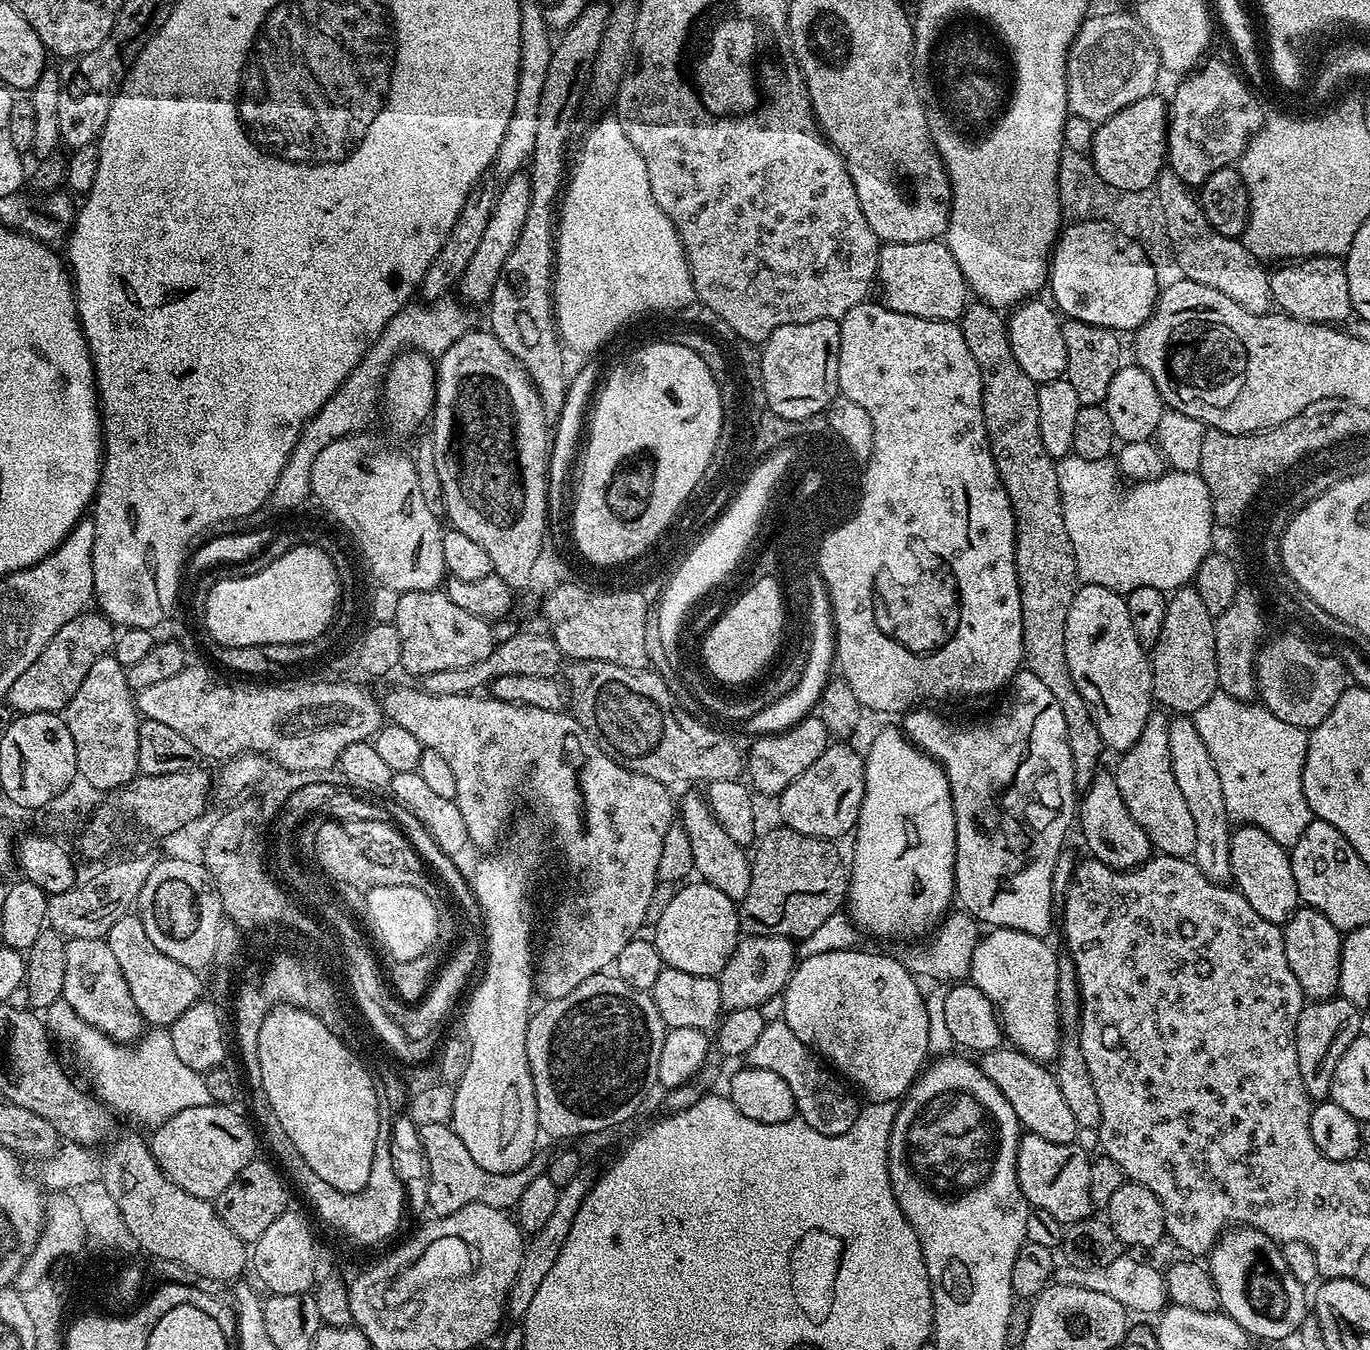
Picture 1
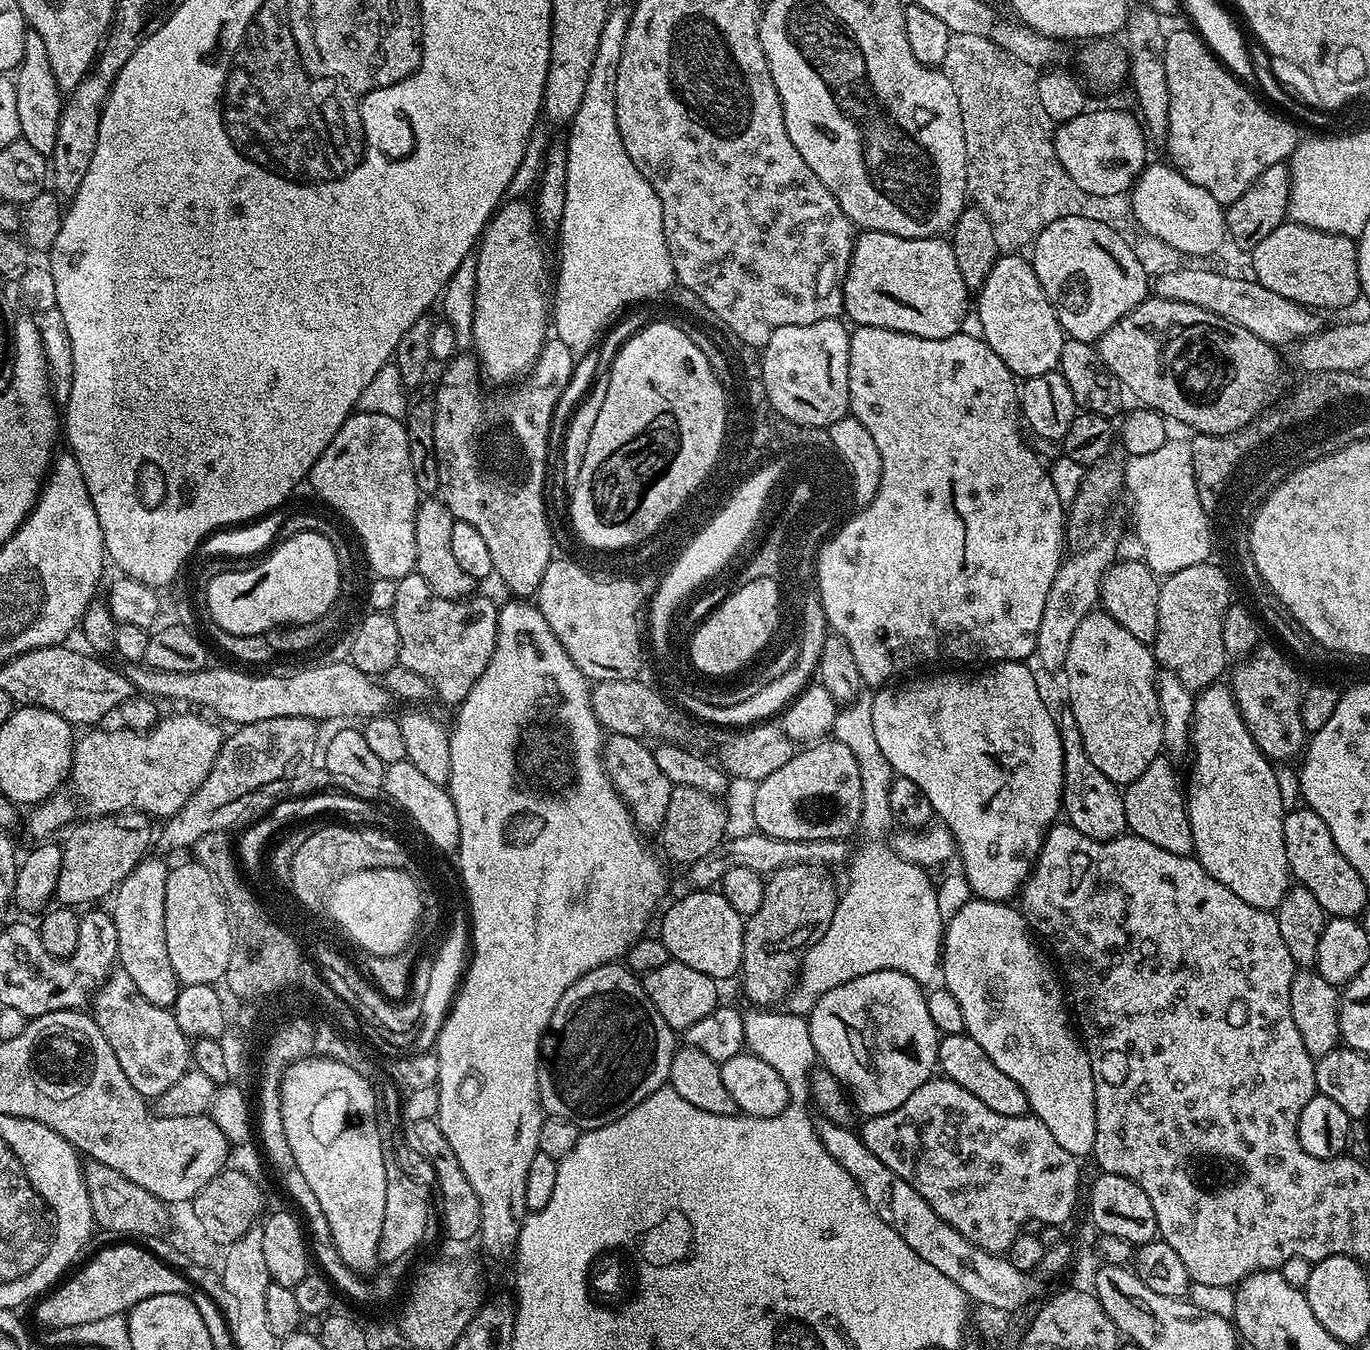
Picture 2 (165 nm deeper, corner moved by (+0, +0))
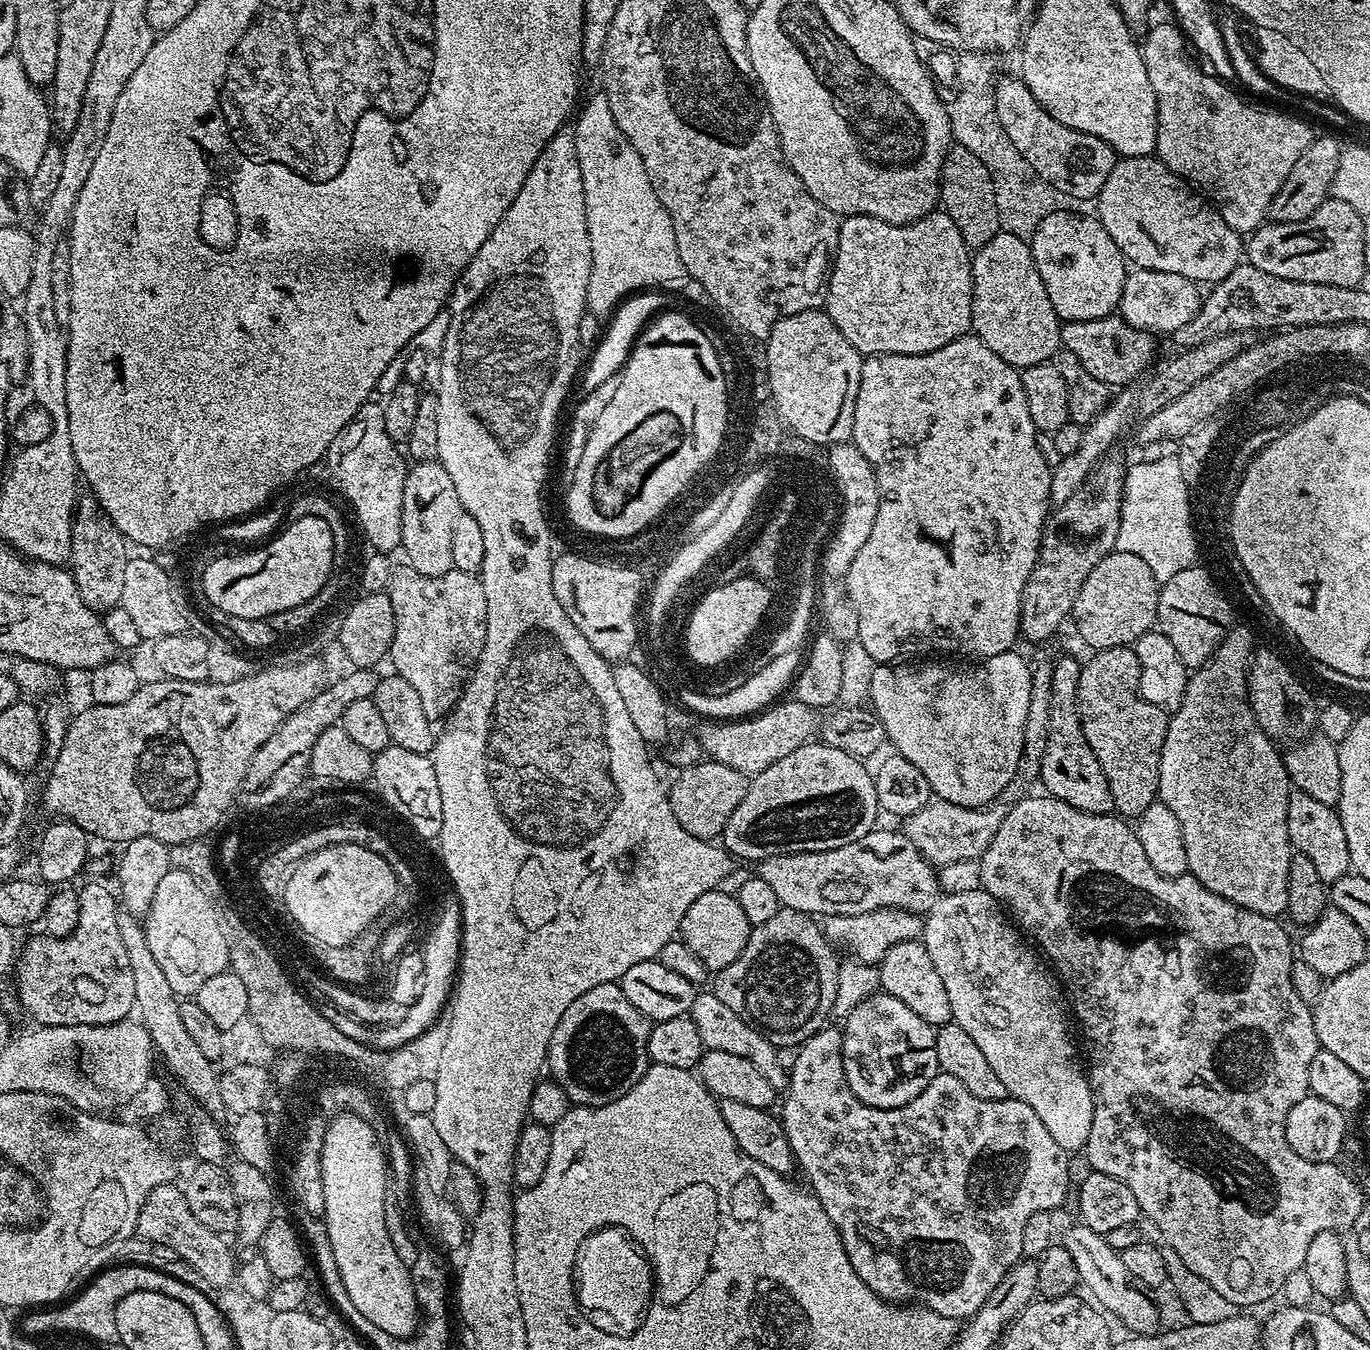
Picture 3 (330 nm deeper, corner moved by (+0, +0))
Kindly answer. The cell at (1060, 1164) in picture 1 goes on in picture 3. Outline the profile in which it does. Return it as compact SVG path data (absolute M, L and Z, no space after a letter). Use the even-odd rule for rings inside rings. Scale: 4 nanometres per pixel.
M825 1026L820 1031L809 1038L809 1040L795 1049L792 1064L790 1060L790 1071L788 1073L788 1087L782 1096L782 1104L784 1100L784 1116L782 1115L782 1123L786 1130L786 1138L792 1147L792 1153L796 1159L796 1168L804 1171L807 1187L813 1196L820 1202L820 1208L826 1210L826 1214L830 1218L830 1222L834 1222L834 1226L838 1230L838 1234L842 1238L842 1246L846 1250L846 1254L850 1258L850 1266L854 1266L854 1270L858 1274L858 1278L862 1278L862 1282L866 1282L866 1286L870 1286L870 1290L874 1290L874 1294L878 1294L883 1300L889 1302L915 1302L919 1307L929 1308L938 1314L942 1314L957 1322L963 1321L965 1318L972 1316L982 1306L982 1302L986 1302L986 1298L990 1298L990 1294L998 1286L998 1282L1002 1282L1005 1274L1012 1269L1015 1264L1021 1263L1024 1251L1022 1250L1022 1229L1026 1227L1026 1218L1031 1218L1033 1214L1039 1212L1055 1213L1056 1207L1067 1198L1070 1193L1070 1185L1068 1182L1068 1158L1069 1153L1062 1150L1062 1146L1058 1146L1058 1142L1054 1142L1054 1138L1046 1130L1046 1126L1042 1126L1042 1118L1038 1118L1038 1114L1034 1114L1034 1110L1030 1110L1030 1106L1026 1106L1026 1102L1021 1100L987 1100L986 1098L974 1098L974 1094L970 1094L970 1090L966 1090L966 1086L962 1086L962 1082L958 1082L958 1078L954 1078L951 1074L939 1071L936 1077L927 1084L922 1090L920 1096L916 1096L910 1102L906 1102L897 1108L875 1108L874 1106L866 1106L866 1102L862 1102L854 1094L854 1090L850 1090L850 1082L846 1082L846 1070L844 1069L844 1059L842 1058L842 1035L839 1027L831 1028Z

